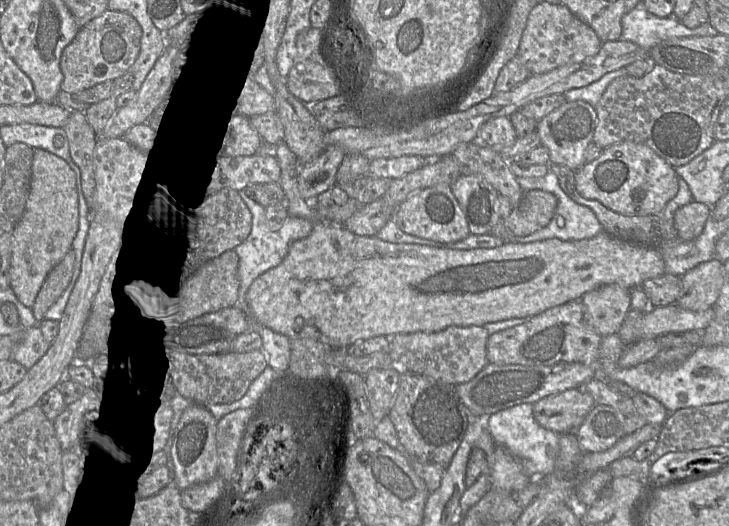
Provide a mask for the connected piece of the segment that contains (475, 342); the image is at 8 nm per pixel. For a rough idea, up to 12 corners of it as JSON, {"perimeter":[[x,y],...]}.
{"perimeter":[[483,326],[390,338],[402,370],[443,383],[488,364]]}

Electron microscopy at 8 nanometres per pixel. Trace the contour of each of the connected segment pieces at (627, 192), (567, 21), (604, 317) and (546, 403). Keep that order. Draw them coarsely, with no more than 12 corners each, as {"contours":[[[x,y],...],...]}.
{"contours":[[[648,146],[606,147],[575,172],[582,197],[660,215],[679,190]],[[566,6],[530,11],[517,56],[530,75],[596,55]],[[609,284],[581,297],[586,322],[602,337],[618,333],[630,290]],[[581,387],[544,397],[539,425],[574,433],[595,405]]]}

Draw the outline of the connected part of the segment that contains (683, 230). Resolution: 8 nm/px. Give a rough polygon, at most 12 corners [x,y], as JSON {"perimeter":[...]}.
{"perimeter":[[692,201],[674,215],[683,241],[701,235],[711,214],[710,206]]}

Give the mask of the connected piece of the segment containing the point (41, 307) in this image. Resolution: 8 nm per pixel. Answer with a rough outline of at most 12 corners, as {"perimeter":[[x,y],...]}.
{"perimeter":[[71,249],[47,275],[34,305],[38,322],[69,285]]}

